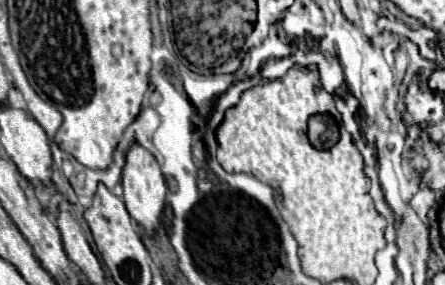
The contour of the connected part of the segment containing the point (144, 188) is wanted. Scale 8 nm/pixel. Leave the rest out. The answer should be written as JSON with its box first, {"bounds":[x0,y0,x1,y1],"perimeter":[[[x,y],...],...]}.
{"bounds":[122,144,168,234],"perimeter":[[[132,144],[126,152],[126,160],[124,160],[124,168],[122,168],[122,188],[124,188],[124,202],[126,202],[130,216],[140,224],[140,228],[146,234],[152,234],[156,230],[156,226],[160,224],[168,188],[166,188],[166,182],[164,182],[164,176],[162,176],[162,170],[160,170],[156,158],[140,144]]]}

